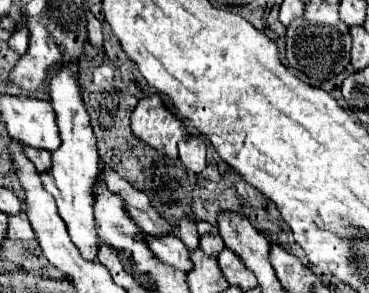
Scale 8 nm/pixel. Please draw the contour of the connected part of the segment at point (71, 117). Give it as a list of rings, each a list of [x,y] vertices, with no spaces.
[[[70,64],[62,66],[50,82],[50,102],[56,112],[56,122],[60,128],[62,144],[52,152],[52,168],[40,174],[42,186],[54,196],[58,204],[58,214],[68,226],[72,242],[78,246],[86,260],[94,260],[98,252],[100,238],[94,228],[94,182],[100,170],[100,156],[96,148],[96,136],[90,126],[90,116],[80,96],[80,86],[70,70]]]

